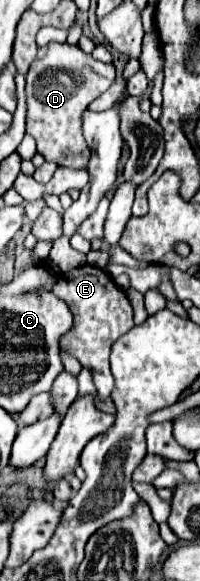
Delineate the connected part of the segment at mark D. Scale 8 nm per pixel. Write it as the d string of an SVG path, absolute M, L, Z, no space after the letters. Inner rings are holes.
M55 43L47 45L41 59L33 61L27 73L27 133L35 137L37 151L45 161L63 167L85 169L89 163L89 147L83 137L81 117L93 99L107 91L115 81L115 67L93 59L91 53L81 51L77 45Z

